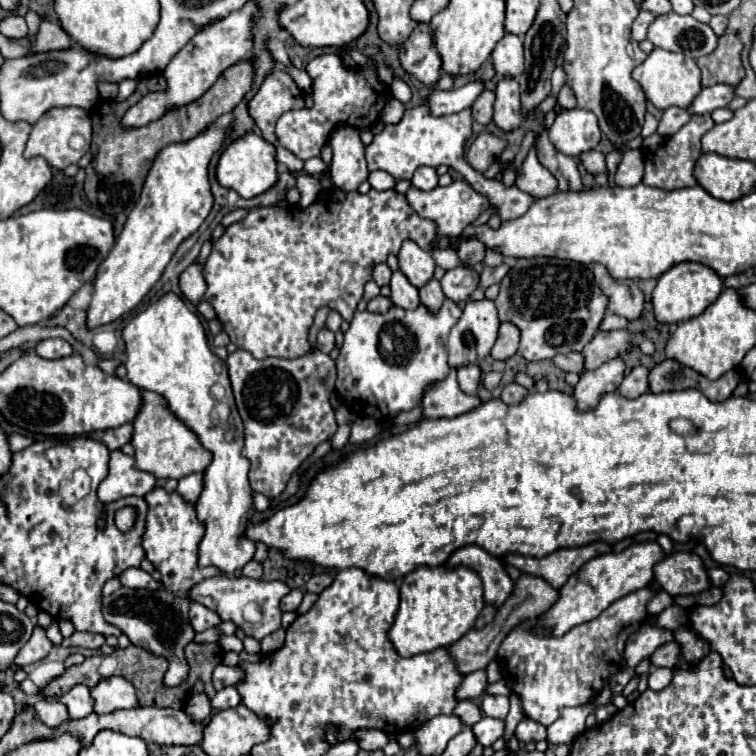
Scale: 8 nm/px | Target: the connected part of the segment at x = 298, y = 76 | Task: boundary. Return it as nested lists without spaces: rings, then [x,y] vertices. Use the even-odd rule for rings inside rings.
[[[290,64],[290,66],[286,68],[286,72],[292,76],[292,80],[296,82],[298,88],[302,88],[306,94],[312,92],[312,80],[308,80],[308,74],[306,74],[304,70],[298,70],[298,68],[294,68],[294,66]]]

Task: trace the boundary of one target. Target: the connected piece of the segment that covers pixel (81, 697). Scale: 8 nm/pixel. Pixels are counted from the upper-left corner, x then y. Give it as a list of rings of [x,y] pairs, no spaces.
[[[78,684],[76,688],[72,688],[60,700],[68,706],[70,718],[84,718],[94,712],[94,700],[90,696],[90,688],[84,684]]]

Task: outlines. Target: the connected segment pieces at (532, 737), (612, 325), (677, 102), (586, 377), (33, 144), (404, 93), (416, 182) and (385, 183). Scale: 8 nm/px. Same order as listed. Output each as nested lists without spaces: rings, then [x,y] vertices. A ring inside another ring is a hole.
[[[524,718],[524,720],[518,724],[518,728],[516,728],[514,736],[516,736],[516,740],[518,740],[518,742],[526,744],[526,742],[530,741],[538,742],[541,740],[546,740],[547,733],[546,728],[544,728],[542,724],[536,724],[534,720]]]
[[[608,312],[608,314],[604,316],[604,320],[602,320],[602,324],[600,324],[598,330],[622,330],[622,328],[626,328],[626,324],[628,324],[626,318]]]
[[[654,48],[648,58],[632,72],[632,78],[642,86],[646,98],[660,110],[666,110],[670,106],[688,108],[688,104],[694,100],[694,96],[700,92],[700,68],[692,58],[686,58],[678,52],[668,52],[662,48]]]
[[[620,358],[610,360],[608,364],[602,364],[592,372],[584,372],[572,392],[576,400],[576,410],[578,412],[594,410],[604,394],[618,390],[622,378],[624,378],[624,362]]]
[[[52,108],[48,110],[34,126],[30,140],[26,144],[26,158],[34,156],[44,156],[50,166],[64,170],[70,164],[76,164],[88,150],[90,150],[90,136],[92,136],[92,126],[90,126],[90,116],[84,108]]]
[[[394,76],[394,82],[390,84],[390,88],[392,88],[394,98],[396,98],[396,100],[400,100],[402,104],[406,104],[406,102],[412,98],[412,92],[410,92],[408,84],[406,84],[402,78],[398,78],[398,76]]]
[[[420,166],[414,176],[412,176],[412,186],[420,188],[420,190],[432,190],[438,186],[438,174],[436,168],[430,166]]]
[[[382,170],[370,172],[368,182],[372,184],[374,190],[390,190],[390,188],[394,188],[394,184],[396,184],[396,180],[394,180],[388,172],[382,172]]]

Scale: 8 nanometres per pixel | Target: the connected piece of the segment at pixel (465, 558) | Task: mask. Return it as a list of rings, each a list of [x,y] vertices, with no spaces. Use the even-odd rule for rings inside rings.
[[[464,546],[452,552],[452,556],[444,564],[446,568],[454,566],[466,566],[474,570],[484,584],[484,600],[496,604],[500,608],[500,602],[508,598],[508,592],[512,592],[512,580],[508,578],[504,564],[494,558],[492,554],[484,552],[480,546]]]

